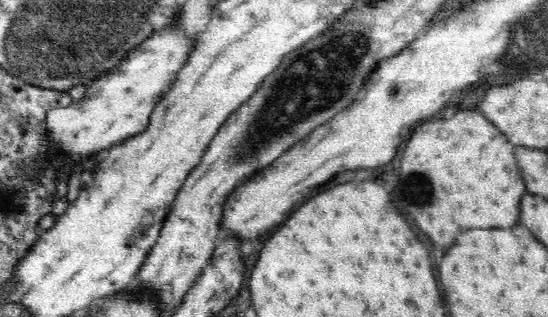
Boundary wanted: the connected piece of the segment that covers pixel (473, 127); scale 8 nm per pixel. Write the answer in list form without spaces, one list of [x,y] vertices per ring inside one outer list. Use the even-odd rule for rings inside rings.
[[[457,111],[451,119],[419,125],[405,145],[395,205],[415,221],[439,249],[451,247],[463,229],[511,227],[519,219],[519,203],[527,193],[513,145],[479,111]]]

